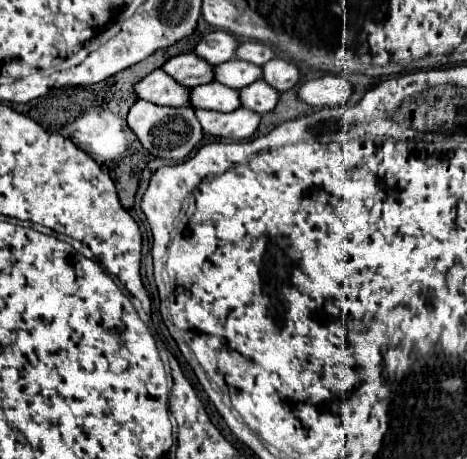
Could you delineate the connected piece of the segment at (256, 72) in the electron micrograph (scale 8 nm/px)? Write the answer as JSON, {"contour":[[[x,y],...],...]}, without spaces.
{"contour":[[[228,60],[214,66],[214,80],[228,88],[244,88],[246,84],[256,82],[262,76],[262,68],[244,60]]]}

